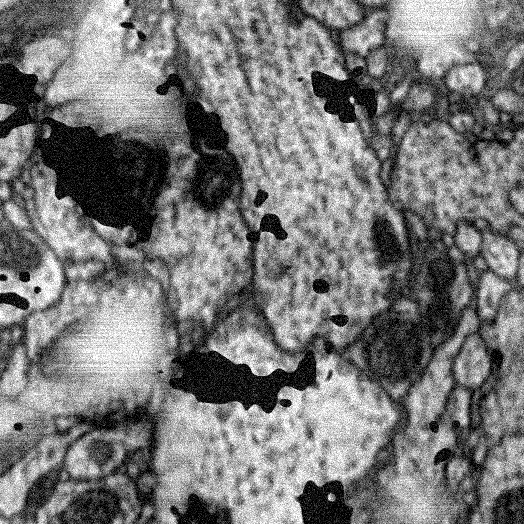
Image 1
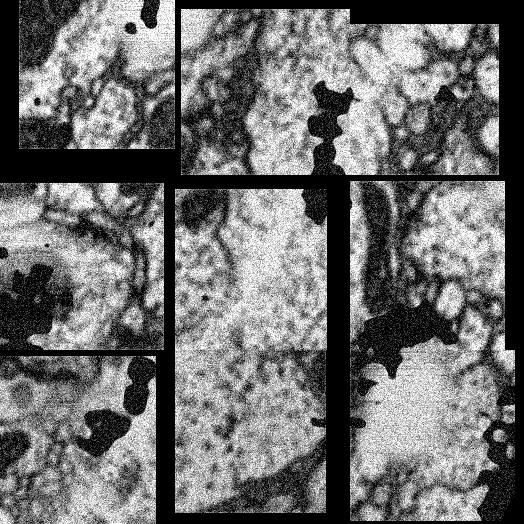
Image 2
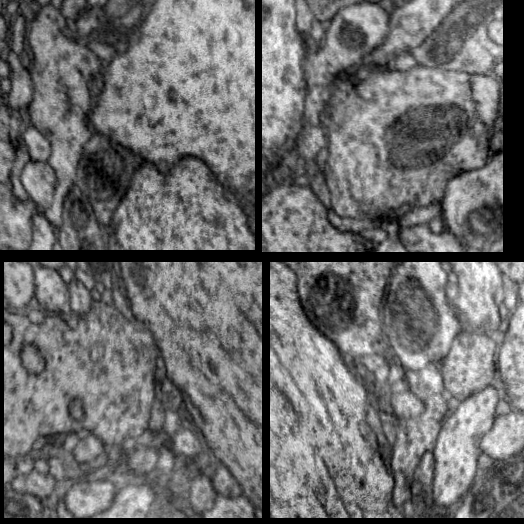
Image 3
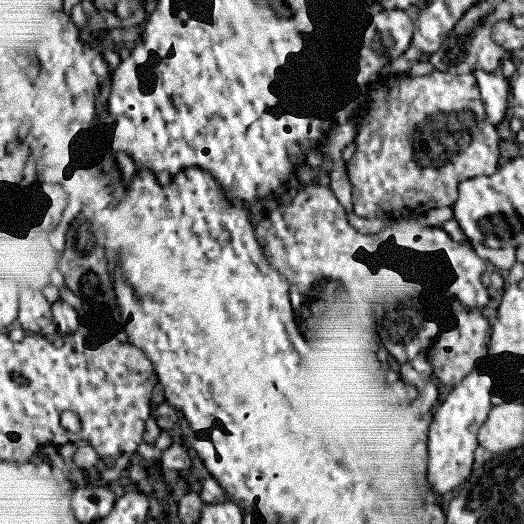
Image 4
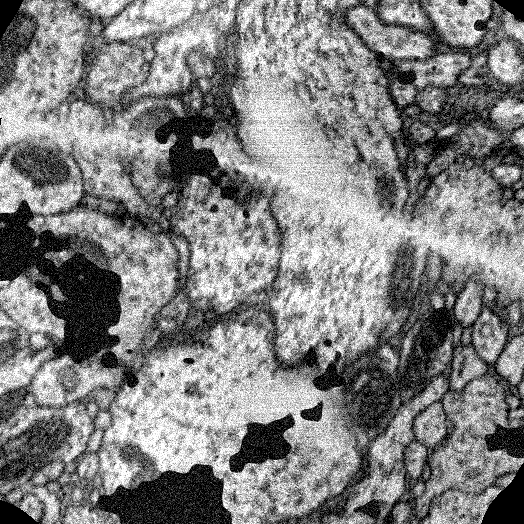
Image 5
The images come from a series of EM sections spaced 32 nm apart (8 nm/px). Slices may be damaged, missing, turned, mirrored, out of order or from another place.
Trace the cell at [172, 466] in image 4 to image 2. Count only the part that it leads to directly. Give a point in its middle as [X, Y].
[406, 155]

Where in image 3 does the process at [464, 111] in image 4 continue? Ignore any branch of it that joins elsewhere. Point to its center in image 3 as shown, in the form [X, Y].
[398, 136]

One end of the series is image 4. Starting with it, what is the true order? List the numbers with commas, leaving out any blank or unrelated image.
4, 3, 1, 5, 2

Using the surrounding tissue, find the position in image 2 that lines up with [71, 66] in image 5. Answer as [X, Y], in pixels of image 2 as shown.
[109, 44]

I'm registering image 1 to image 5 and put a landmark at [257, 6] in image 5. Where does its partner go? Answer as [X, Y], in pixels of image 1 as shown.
[199, 19]

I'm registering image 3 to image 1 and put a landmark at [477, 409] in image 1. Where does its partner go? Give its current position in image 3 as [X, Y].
[20, 148]

